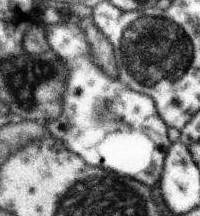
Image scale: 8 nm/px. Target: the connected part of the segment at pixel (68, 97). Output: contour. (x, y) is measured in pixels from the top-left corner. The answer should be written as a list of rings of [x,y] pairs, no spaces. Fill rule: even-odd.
[[[78,23],[47,25],[45,36],[68,70],[66,94],[62,96],[64,110],[60,118],[45,124],[46,135],[60,140],[90,166],[140,181],[154,190],[171,145],[166,123],[160,118],[154,100],[114,80],[94,62],[90,44]]]

